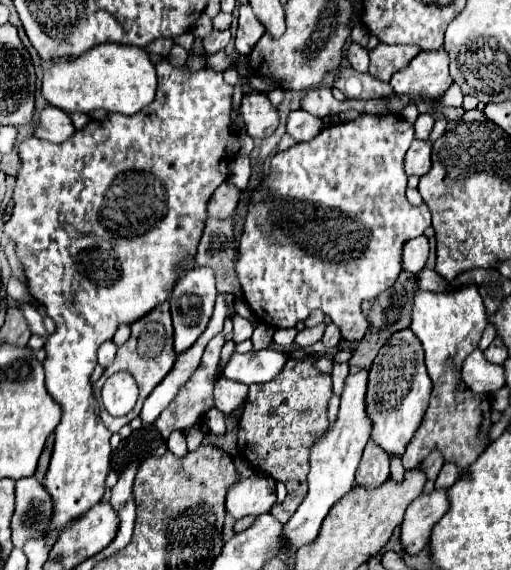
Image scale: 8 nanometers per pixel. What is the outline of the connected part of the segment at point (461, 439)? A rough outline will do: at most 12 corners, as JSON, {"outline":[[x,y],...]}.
{"outline":[[474,282],[416,290],[410,330],[434,388],[402,456],[464,470],[484,452],[484,398],[458,372],[486,308]]}

